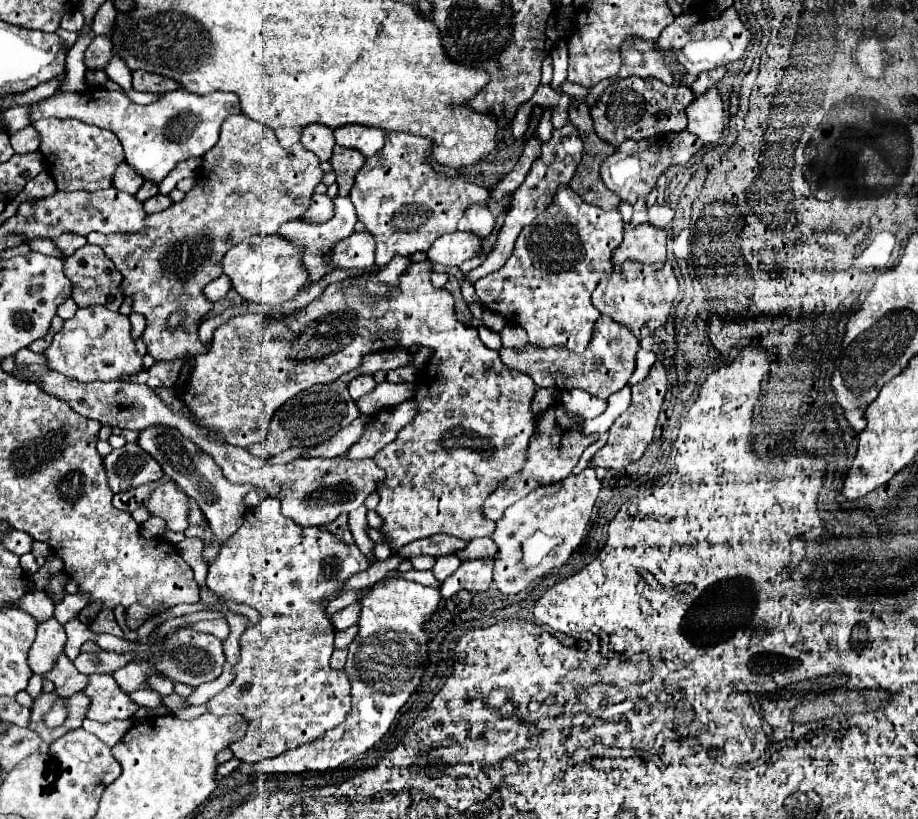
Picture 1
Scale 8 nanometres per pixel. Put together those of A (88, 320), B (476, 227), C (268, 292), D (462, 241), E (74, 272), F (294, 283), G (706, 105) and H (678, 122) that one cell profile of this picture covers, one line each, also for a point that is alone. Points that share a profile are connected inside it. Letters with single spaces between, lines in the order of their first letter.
A
B
C F
D
E
G
H

